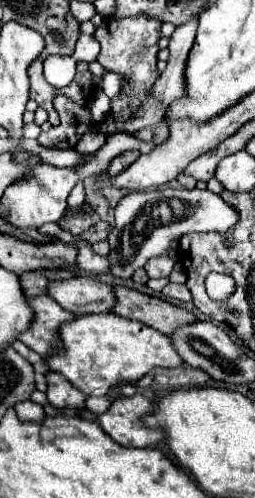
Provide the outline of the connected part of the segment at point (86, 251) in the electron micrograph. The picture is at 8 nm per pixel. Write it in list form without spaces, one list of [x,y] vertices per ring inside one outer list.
[[[65,234],[65,238],[61,238],[63,242],[67,244],[73,244],[79,248],[79,256],[77,256],[77,264],[87,270],[87,272],[103,272],[107,274],[111,270],[111,262],[109,262],[109,256],[99,256],[93,252],[91,244],[85,242],[85,240],[77,240],[77,236],[73,234]]]

